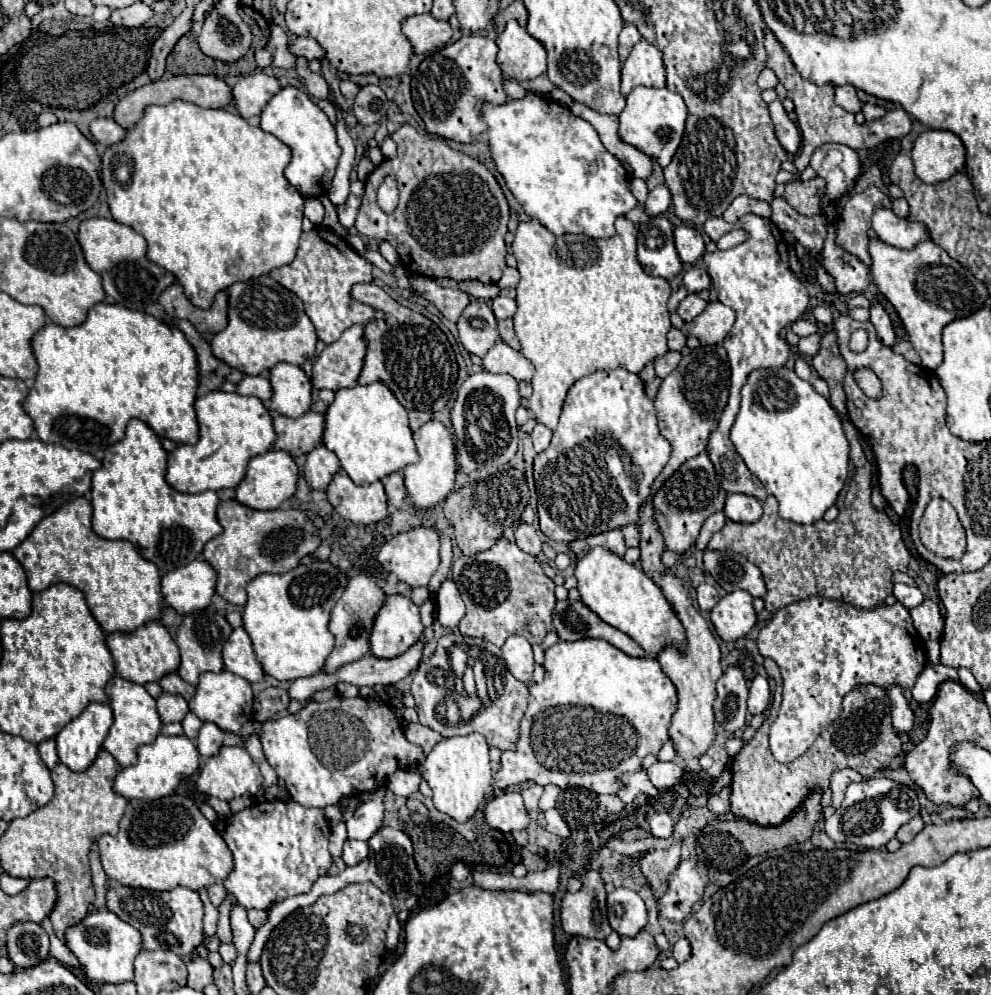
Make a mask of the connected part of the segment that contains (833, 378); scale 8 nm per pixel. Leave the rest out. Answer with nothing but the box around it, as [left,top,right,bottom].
[811,331,847,419]

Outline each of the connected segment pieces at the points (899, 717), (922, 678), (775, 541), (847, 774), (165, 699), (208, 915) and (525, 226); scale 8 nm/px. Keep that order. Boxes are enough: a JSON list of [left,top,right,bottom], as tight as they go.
[[889,685,913,735],[911,665,957,703],[707,421,911,613],[831,769,863,809],[157,693,189,723],[199,889,219,939],[511,217,671,429]]

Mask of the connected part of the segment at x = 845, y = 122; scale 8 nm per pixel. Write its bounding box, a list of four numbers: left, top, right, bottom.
[765,31,913,171]

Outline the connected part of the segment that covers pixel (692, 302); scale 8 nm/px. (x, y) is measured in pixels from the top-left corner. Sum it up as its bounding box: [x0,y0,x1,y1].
[677,293,707,323]

